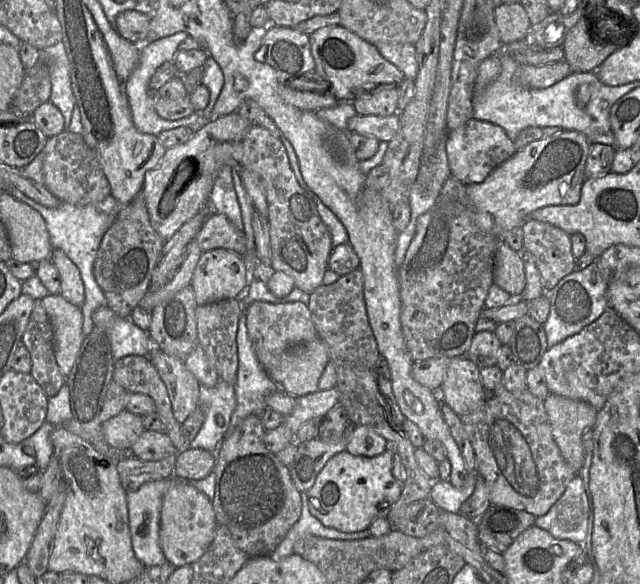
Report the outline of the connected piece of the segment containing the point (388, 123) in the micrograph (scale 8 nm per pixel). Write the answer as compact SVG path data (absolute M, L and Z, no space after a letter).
M398 114L391 116L355 115L347 125L347 132L370 135L379 141L390 142L400 129Z

